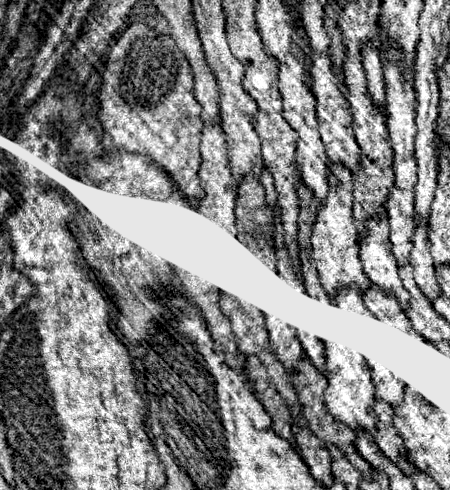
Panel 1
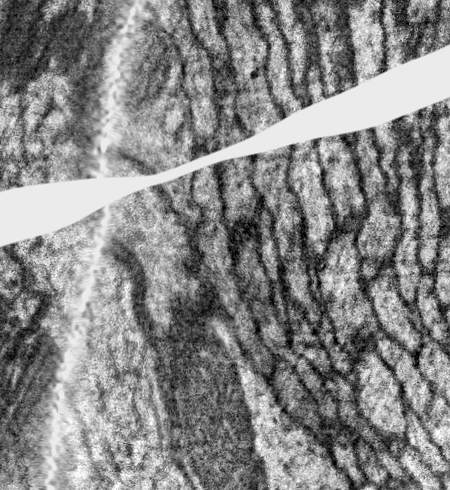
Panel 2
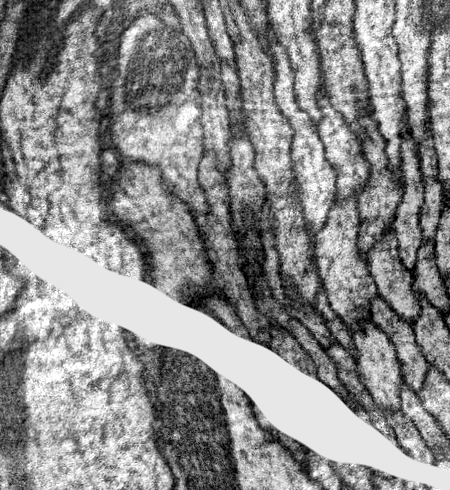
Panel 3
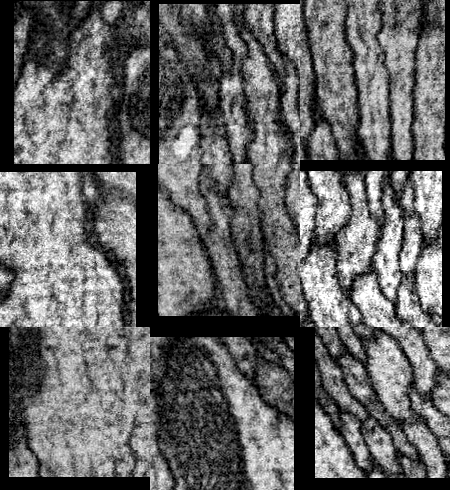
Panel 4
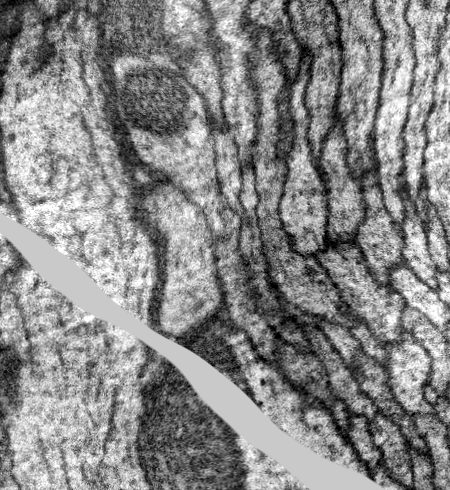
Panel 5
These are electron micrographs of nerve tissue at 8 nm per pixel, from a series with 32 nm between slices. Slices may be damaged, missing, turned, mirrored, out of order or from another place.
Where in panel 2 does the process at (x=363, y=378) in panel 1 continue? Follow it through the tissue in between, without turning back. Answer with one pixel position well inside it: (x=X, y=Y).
(x=380, y=400)

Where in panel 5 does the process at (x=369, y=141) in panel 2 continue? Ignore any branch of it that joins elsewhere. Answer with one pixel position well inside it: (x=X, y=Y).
(x=379, y=240)

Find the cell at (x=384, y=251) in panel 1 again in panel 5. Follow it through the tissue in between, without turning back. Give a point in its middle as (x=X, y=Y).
(x=419, y=296)

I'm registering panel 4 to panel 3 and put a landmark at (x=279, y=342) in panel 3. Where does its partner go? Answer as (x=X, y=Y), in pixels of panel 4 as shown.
(x=264, y=369)

